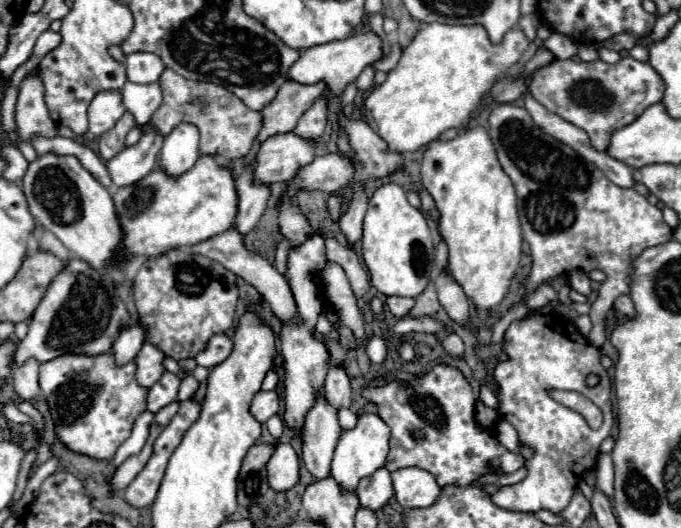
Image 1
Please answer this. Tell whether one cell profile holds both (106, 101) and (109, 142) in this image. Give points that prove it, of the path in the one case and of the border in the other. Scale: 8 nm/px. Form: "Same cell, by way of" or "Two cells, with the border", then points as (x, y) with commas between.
Two cells, with the border (96, 142), (107, 130), (111, 130), (115, 126), (126, 111)

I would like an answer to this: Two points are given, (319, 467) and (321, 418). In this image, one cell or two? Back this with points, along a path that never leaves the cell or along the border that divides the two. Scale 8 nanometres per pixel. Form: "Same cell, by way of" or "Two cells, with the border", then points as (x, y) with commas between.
Same cell, by way of (324, 443)

